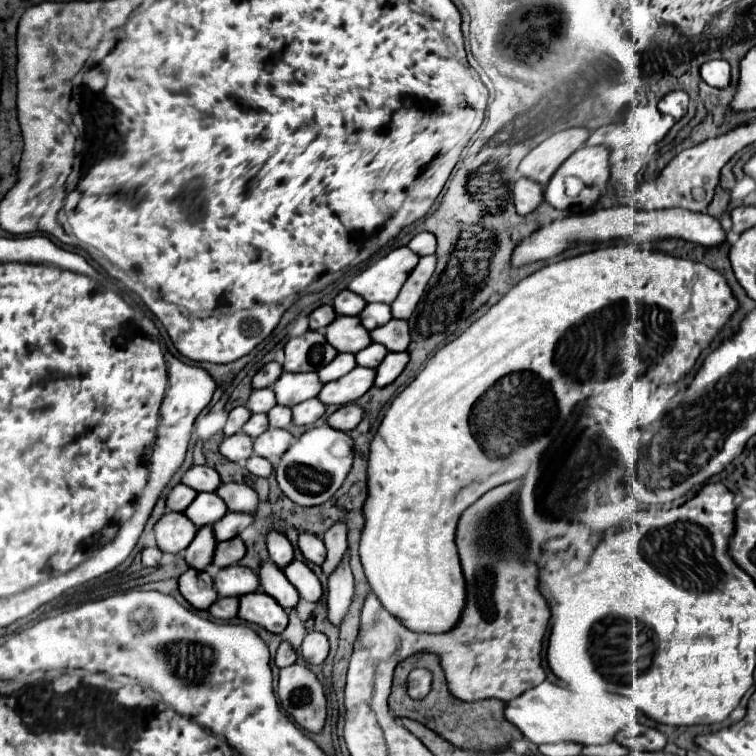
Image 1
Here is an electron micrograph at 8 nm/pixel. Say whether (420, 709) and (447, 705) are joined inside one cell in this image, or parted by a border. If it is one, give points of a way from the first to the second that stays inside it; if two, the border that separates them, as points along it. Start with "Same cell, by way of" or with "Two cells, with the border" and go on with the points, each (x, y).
Same cell, by way of (434, 710)

